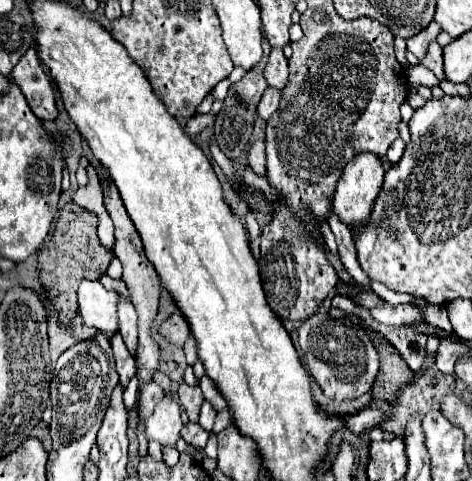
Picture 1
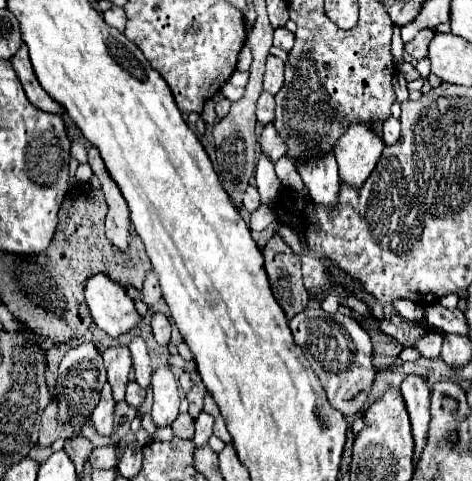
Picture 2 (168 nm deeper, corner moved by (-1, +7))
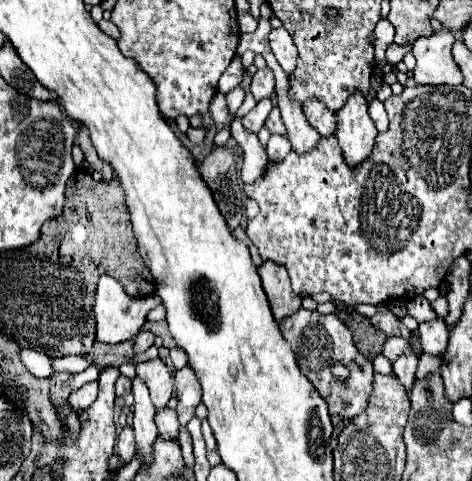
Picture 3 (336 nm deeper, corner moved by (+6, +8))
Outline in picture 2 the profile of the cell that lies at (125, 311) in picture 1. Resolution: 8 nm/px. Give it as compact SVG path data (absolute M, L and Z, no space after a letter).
M135 337L129 345L131 349L131 357L133 357L133 365L135 365L135 381L147 391L151 387L151 359L149 359L149 351L147 345L143 341L143 337Z

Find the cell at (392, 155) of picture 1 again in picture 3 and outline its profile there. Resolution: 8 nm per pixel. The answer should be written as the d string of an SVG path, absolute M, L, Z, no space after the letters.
M374 100L374 102L368 106L368 114L370 114L372 122L376 124L378 132L386 132L386 130L388 130L388 116L386 116L384 104L382 104L380 100Z

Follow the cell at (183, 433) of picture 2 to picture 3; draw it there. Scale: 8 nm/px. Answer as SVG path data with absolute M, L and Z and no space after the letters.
M164 408L156 412L156 426L158 426L158 434L164 440L176 440L178 432L180 432L180 422L178 422L178 414L176 410Z

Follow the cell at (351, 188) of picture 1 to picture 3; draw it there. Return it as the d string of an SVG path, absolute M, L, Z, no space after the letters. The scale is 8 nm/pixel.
M352 94L344 108L336 112L334 136L350 168L358 166L372 152L378 132L368 116L368 102L362 94Z

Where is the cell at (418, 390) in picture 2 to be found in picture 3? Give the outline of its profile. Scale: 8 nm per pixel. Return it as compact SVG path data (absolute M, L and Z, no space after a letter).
M408 350L404 352L394 364L394 376L402 382L402 386L406 388L406 392L412 392L412 384L416 382L416 366L418 366L418 356Z

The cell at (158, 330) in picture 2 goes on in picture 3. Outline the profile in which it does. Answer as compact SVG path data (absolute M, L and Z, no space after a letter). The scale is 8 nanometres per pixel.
M144 330L144 332L140 332L138 334L138 338L136 338L136 344L134 344L134 350L136 350L136 354L140 354L140 352L146 352L152 344L154 344L154 332L150 332L150 330Z

